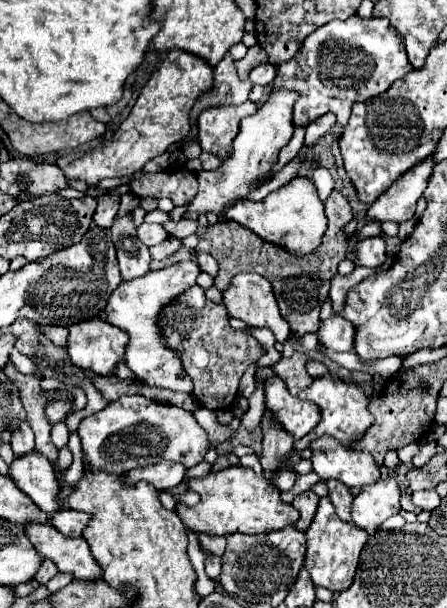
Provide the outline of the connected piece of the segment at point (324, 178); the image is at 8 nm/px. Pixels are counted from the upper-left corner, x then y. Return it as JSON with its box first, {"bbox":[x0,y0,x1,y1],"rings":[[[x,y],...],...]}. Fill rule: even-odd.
{"bbox":[312,164,334,202],"rings":[[[316,164],[312,172],[314,172],[314,186],[316,186],[316,190],[318,190],[318,196],[320,196],[322,202],[324,202],[324,200],[330,196],[332,188],[334,188],[334,180],[332,180],[330,172],[328,172],[326,168],[322,168],[320,164]]]}

